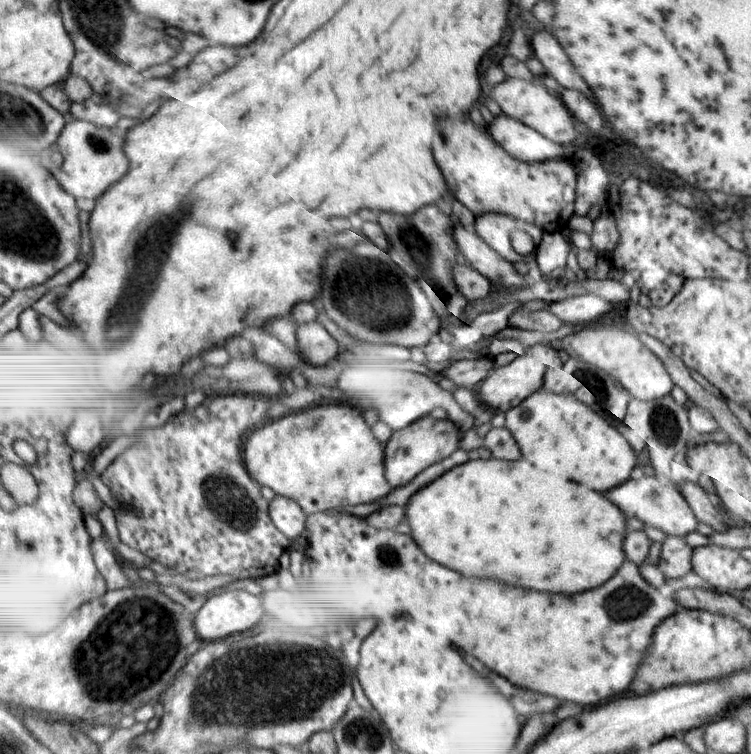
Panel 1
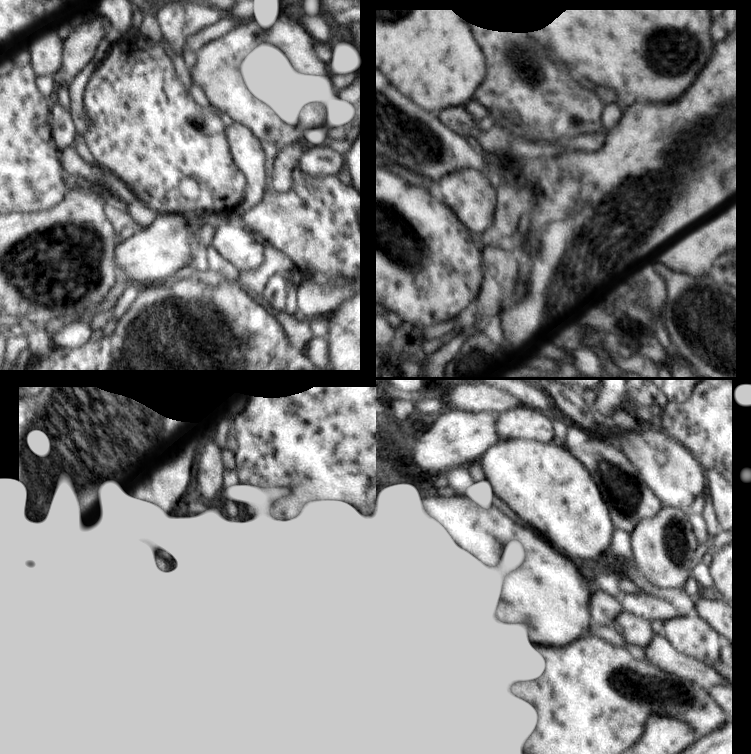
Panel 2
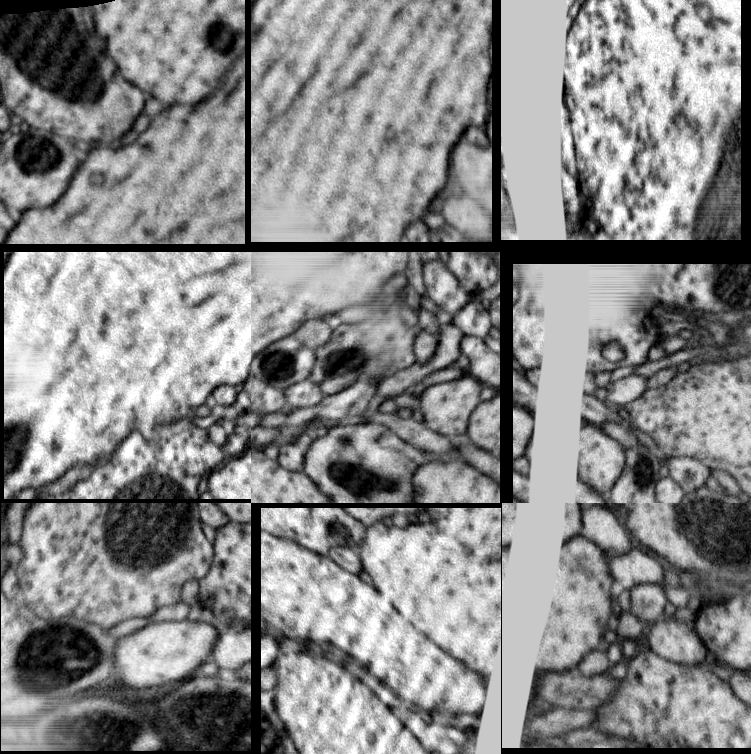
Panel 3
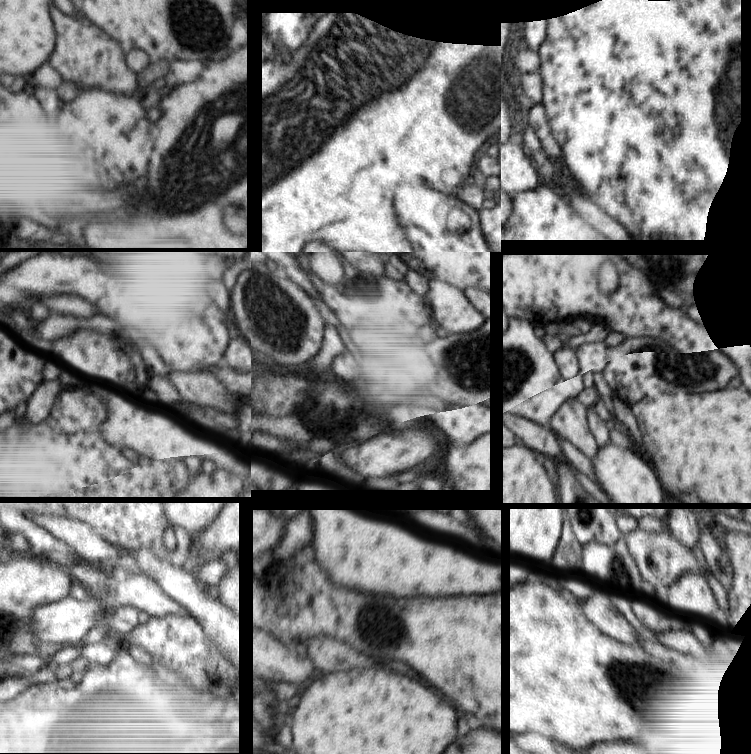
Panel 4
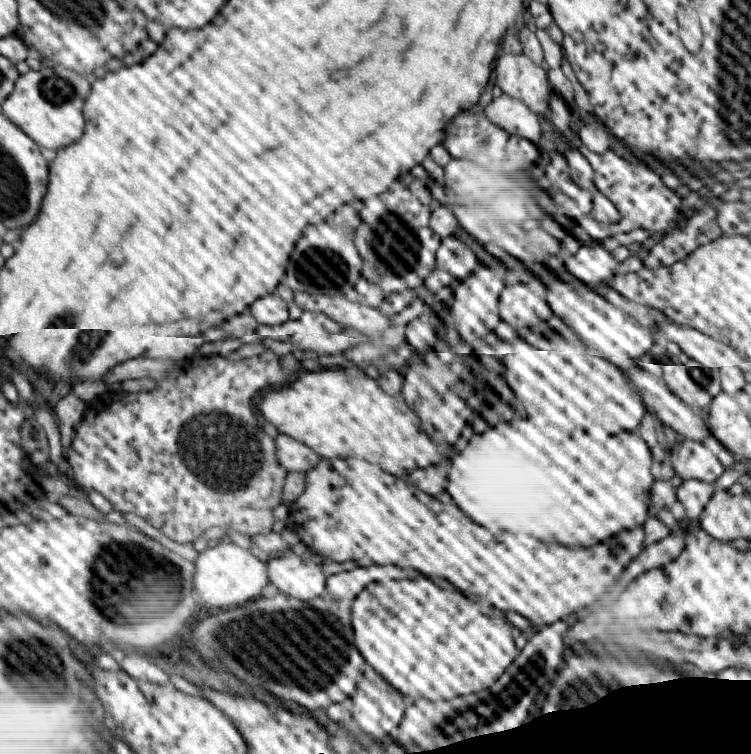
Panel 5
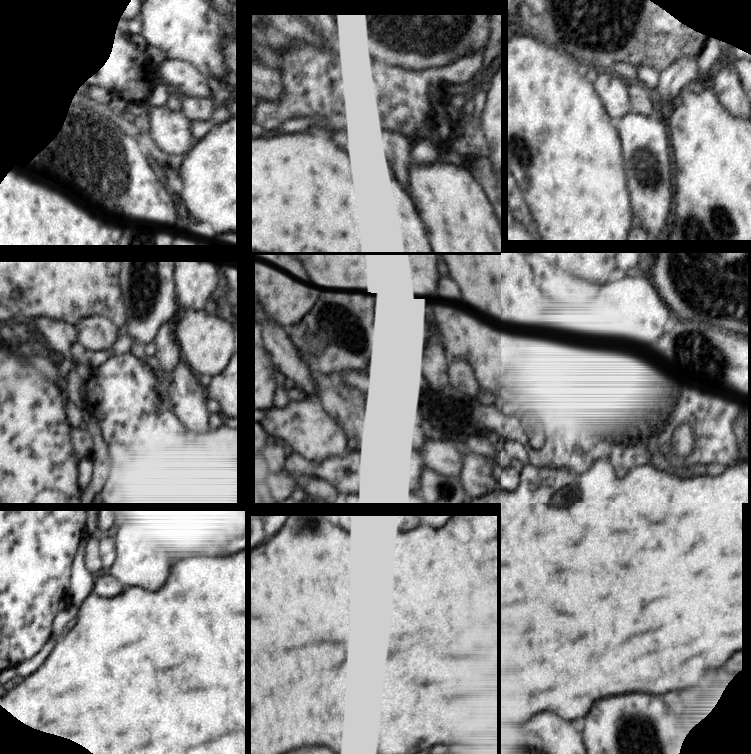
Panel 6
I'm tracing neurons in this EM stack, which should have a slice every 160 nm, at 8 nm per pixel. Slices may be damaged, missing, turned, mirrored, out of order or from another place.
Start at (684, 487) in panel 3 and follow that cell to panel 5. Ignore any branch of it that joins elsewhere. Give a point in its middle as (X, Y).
(712, 354)

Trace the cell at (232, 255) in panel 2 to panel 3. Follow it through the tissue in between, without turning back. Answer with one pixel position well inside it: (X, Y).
(239, 644)

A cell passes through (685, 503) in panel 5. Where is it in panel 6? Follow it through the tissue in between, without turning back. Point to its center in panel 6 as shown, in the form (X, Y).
(170, 128)

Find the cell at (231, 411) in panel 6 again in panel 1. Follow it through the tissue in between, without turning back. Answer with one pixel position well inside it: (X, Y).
(508, 386)

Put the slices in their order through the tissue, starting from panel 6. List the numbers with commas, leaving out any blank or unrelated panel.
6, 3, 5, 1, 2, 4

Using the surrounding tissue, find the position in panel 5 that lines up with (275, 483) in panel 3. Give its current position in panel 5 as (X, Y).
(381, 413)

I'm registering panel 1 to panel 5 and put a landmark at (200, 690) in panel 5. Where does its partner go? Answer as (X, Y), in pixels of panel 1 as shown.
(212, 733)

